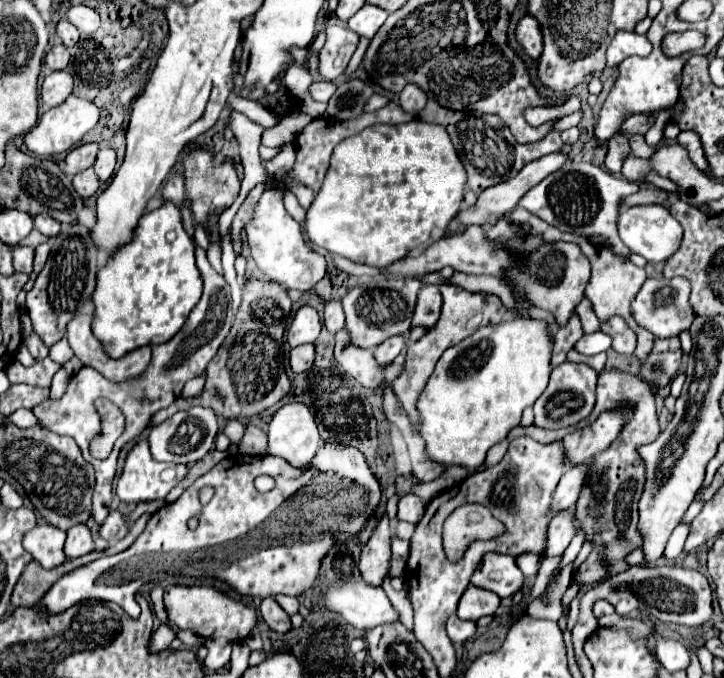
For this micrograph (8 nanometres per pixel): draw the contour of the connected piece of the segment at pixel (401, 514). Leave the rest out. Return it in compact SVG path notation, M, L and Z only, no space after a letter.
M404 495L398 501L396 519L398 521L408 521L408 523L418 523L420 517L424 515L424 509L426 509L426 501L422 501L416 495Z

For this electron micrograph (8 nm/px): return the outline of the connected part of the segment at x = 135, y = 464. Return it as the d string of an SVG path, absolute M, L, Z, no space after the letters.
M142 439L142 441L138 441L130 449L130 453L126 457L122 475L120 475L118 485L116 485L116 495L120 497L120 501L126 501L126 503L140 503L140 501L164 499L170 493L170 489L174 485L178 485L178 481L182 481L186 477L186 473L188 473L188 465L154 461L152 455L150 455L150 449L148 449L148 441Z

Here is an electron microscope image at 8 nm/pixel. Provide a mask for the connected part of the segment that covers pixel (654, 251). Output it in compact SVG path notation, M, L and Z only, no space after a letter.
M636 205L636 207L624 207L620 211L618 235L630 247L632 253L642 255L648 263L656 263L666 261L670 255L678 251L682 241L682 227L662 205Z

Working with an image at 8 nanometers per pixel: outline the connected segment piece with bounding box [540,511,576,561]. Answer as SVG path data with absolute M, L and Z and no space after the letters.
M564 511L552 517L548 523L548 533L546 533L546 549L540 555L540 561L544 557L562 555L564 549L570 545L574 533L576 533L576 527L572 521L572 511Z

